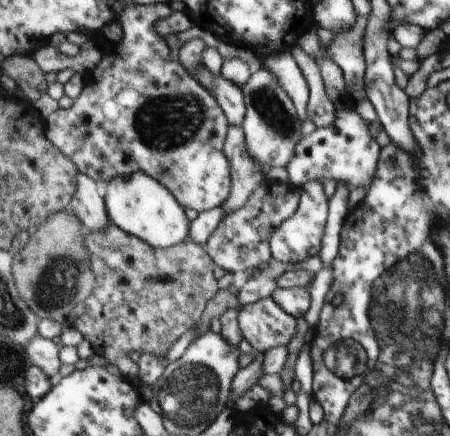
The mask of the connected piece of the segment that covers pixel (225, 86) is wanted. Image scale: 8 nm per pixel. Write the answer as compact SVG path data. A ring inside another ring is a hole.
M199 64L195 78L215 97L225 116L227 116L229 125L242 126L246 116L246 104L242 87L229 82L221 74L213 76L211 70L205 68L202 64Z

